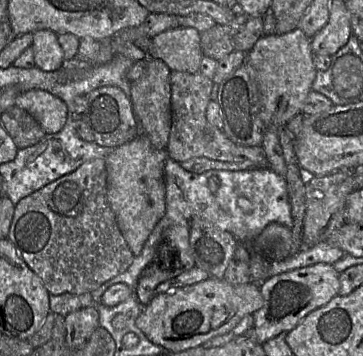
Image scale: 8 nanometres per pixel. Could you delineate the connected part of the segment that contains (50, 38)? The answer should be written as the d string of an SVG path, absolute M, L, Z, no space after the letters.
M47 29L32 34L33 41L30 47L33 49L35 66L42 71L61 69L64 66L64 54L57 34Z

